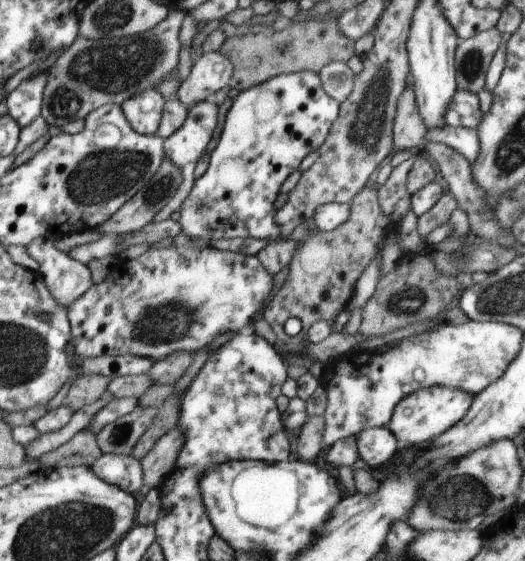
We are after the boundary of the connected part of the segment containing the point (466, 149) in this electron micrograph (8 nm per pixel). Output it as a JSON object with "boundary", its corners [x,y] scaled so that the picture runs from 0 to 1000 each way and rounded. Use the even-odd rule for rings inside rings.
{"boundary":[[[851,223],[850,228],[815,232],[810,251],[851,257],[876,273],[897,294],[909,287],[914,255],[903,228],[876,228]]]}

